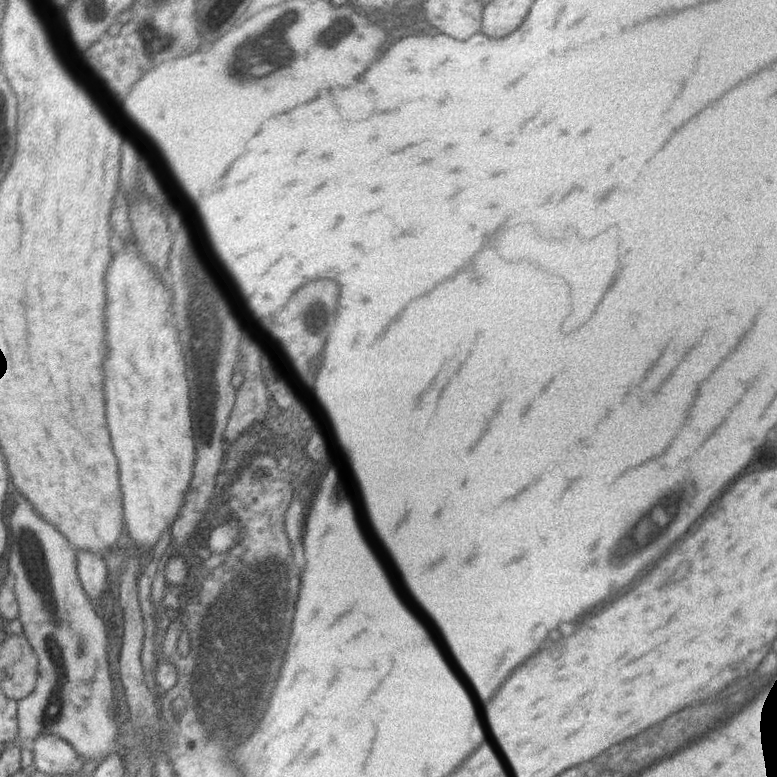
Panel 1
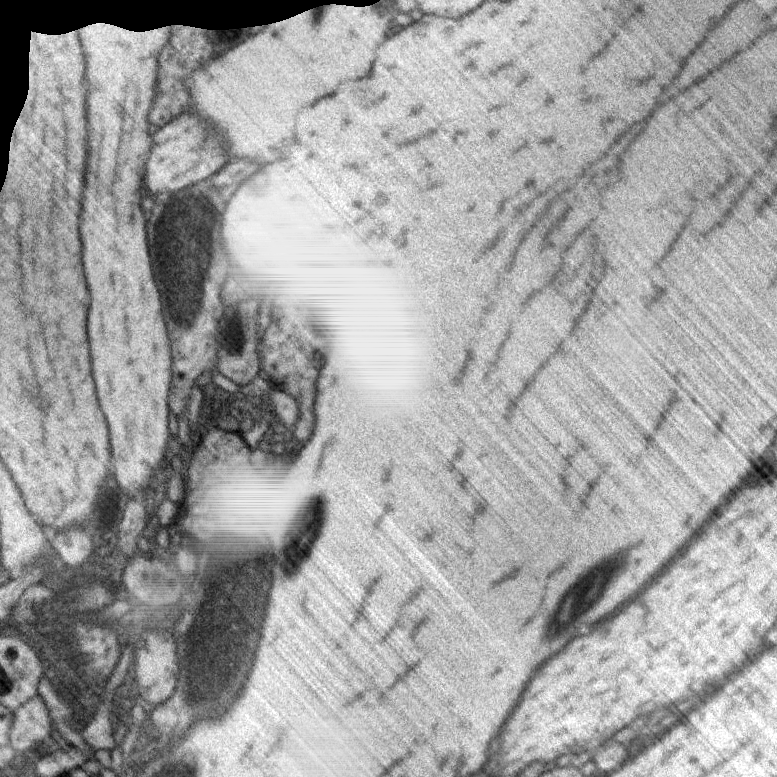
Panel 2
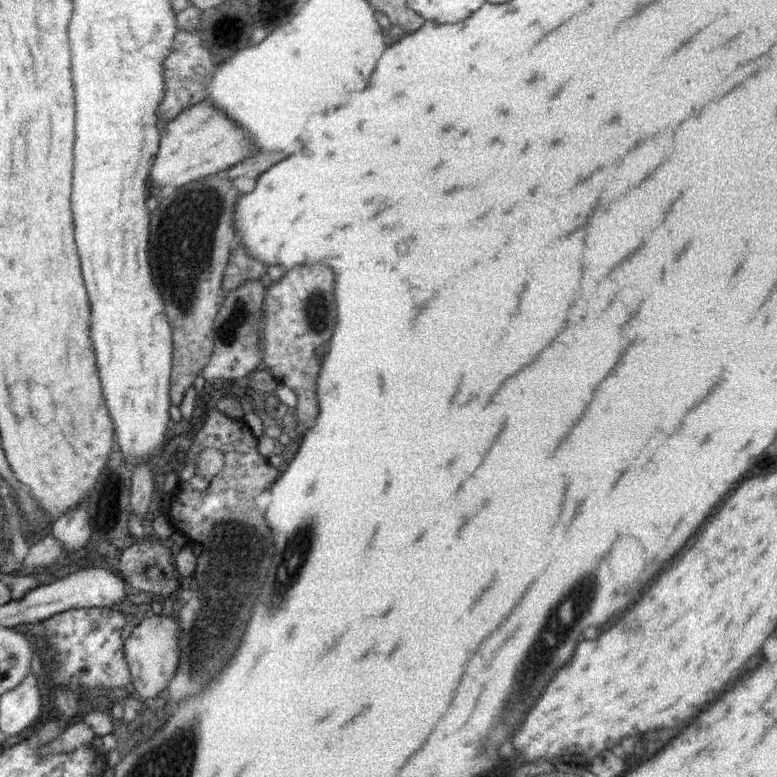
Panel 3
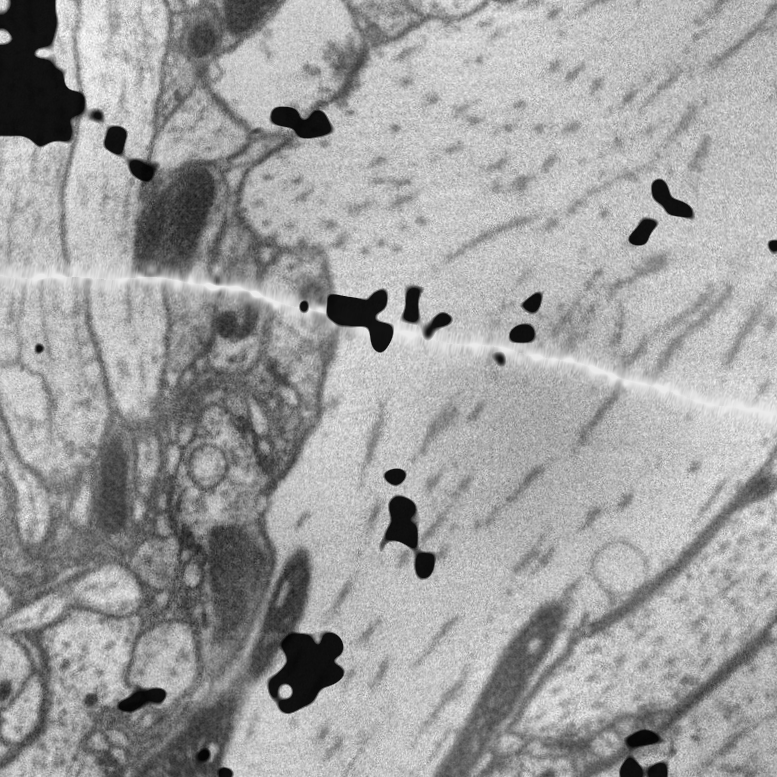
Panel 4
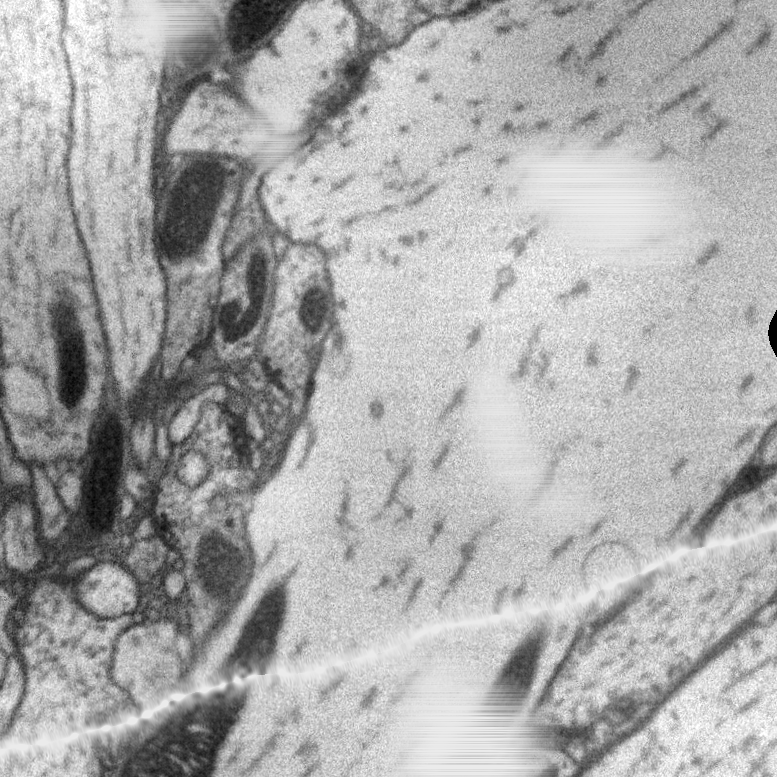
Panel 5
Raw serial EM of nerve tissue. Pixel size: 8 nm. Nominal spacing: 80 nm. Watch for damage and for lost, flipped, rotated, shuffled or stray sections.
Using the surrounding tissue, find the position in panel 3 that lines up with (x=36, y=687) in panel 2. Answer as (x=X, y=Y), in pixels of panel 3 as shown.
(x=31, y=676)

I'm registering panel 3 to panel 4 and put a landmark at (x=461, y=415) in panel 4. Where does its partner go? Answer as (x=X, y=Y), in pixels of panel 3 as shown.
(x=459, y=417)

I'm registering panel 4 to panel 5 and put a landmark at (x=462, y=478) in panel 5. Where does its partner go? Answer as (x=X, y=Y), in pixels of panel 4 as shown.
(x=477, y=454)

